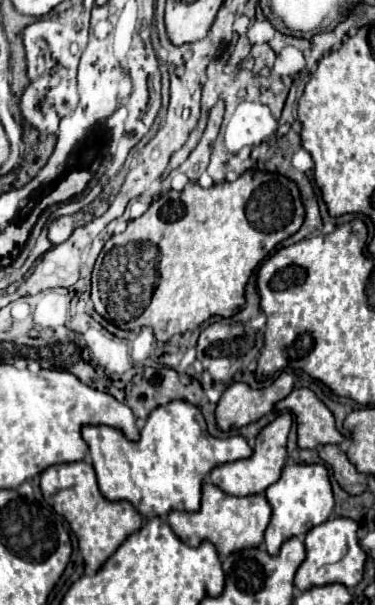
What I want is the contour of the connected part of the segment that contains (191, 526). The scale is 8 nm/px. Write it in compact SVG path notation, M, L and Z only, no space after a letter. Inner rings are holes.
M212 483L202 485L202 505L198 511L170 511L168 513L168 523L174 529L174 533L190 547L200 545L202 541L214 543L218 553L230 555L238 549L246 547L258 547L262 543L266 525L270 523L272 509L266 501L264 495L246 495L246 497L234 497L224 493Z

